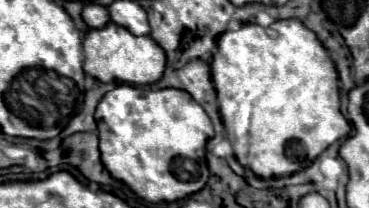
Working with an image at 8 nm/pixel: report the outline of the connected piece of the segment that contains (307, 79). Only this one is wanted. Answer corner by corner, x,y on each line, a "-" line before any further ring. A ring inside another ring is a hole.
296,18
276,20
268,28
242,24
240,30
224,32
218,38
218,52
210,68
224,126
224,136
210,146
210,151
225,159
230,168
254,188
271,189
267,187
267,180
283,178
306,168
330,144
346,138
352,130
340,112
338,72
316,34

